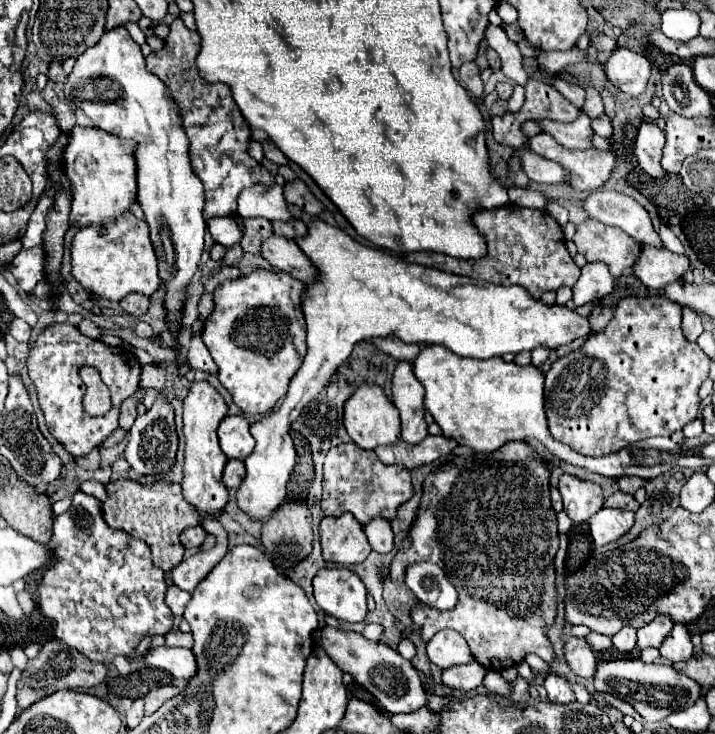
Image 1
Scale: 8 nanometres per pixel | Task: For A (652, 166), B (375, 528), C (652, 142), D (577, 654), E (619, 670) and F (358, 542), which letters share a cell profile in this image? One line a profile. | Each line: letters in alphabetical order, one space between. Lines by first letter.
A C
B
D
E
F

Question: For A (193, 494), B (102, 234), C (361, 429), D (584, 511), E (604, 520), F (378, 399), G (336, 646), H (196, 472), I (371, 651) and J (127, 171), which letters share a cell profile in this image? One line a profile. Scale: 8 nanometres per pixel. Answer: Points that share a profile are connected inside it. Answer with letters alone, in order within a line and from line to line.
A H
B
C F
D
E
G I
J

